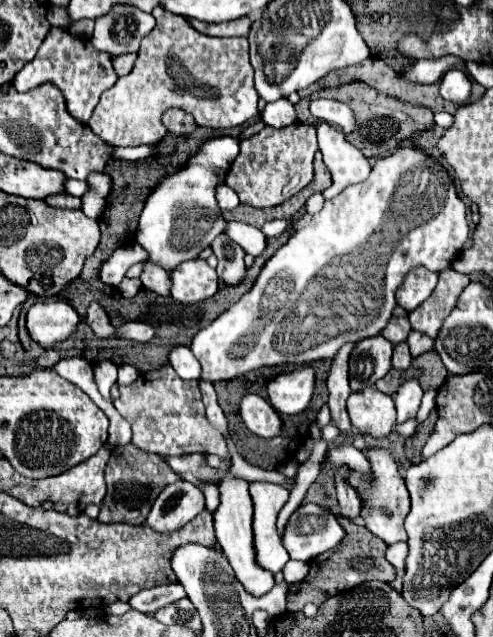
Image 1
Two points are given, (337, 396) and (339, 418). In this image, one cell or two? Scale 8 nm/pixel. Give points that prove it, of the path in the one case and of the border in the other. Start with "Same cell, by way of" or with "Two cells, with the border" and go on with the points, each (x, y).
Same cell, by way of (336, 408)

